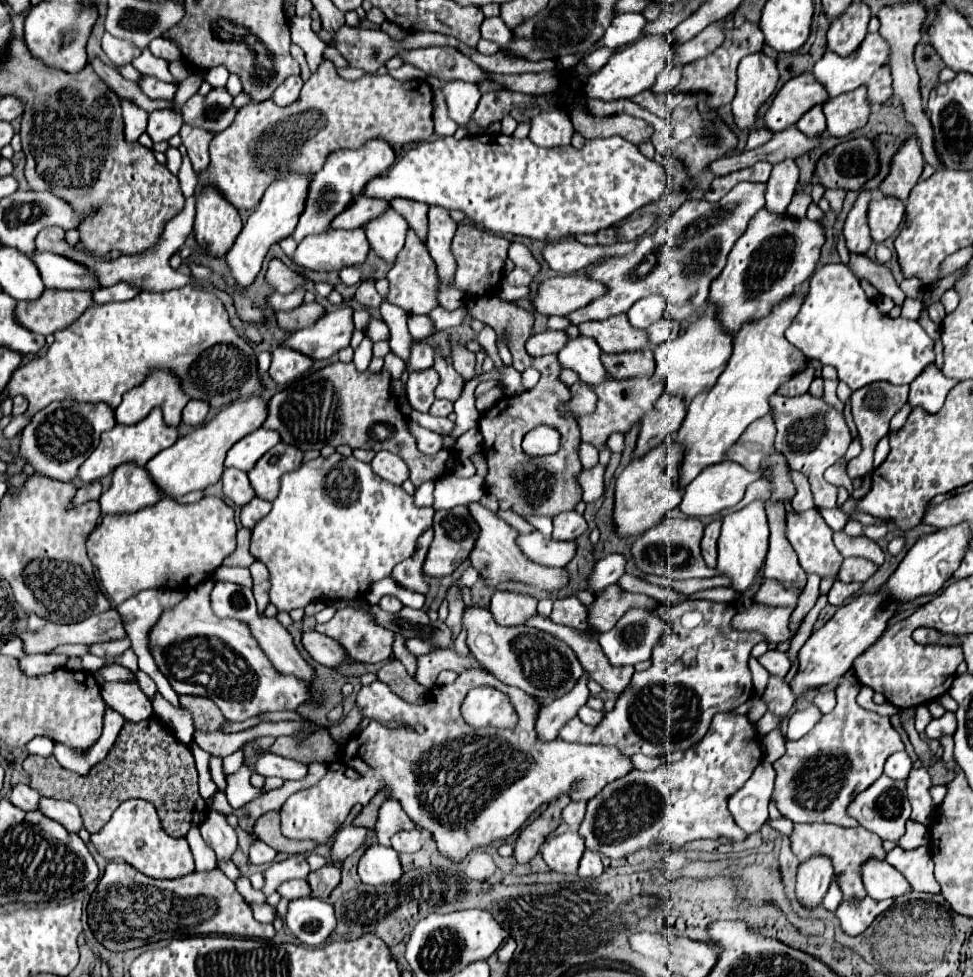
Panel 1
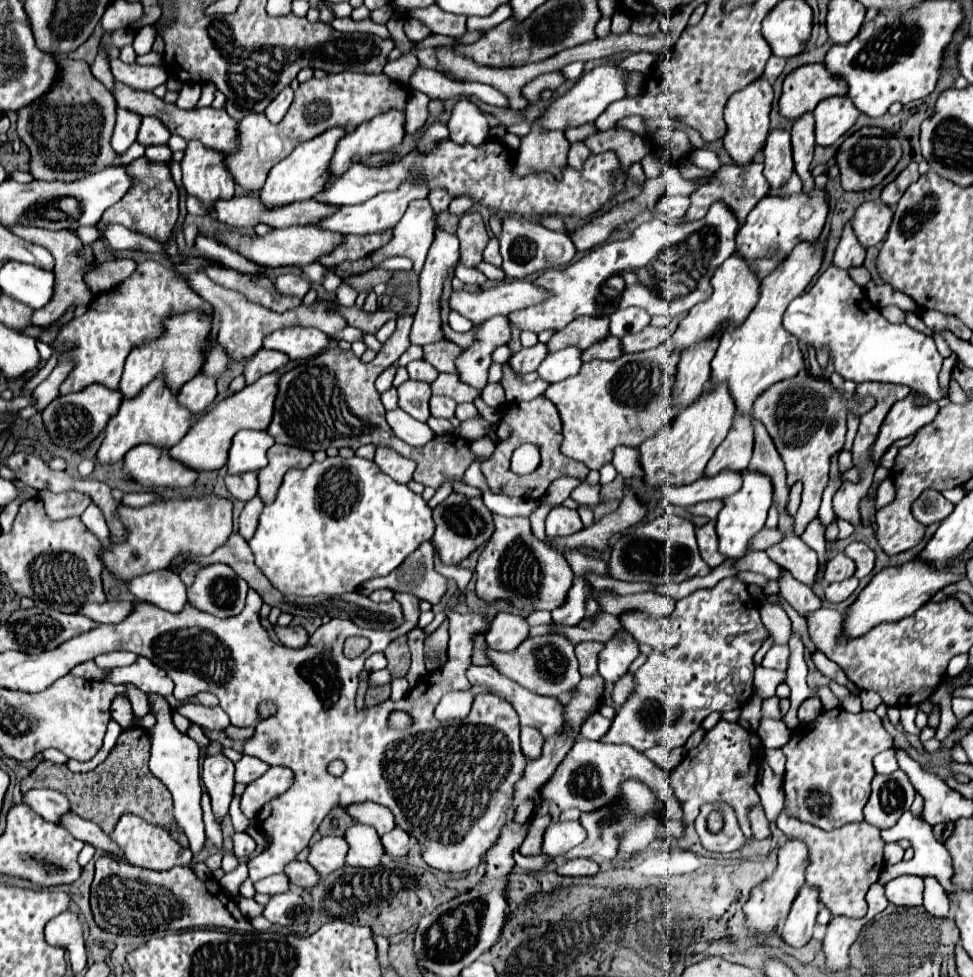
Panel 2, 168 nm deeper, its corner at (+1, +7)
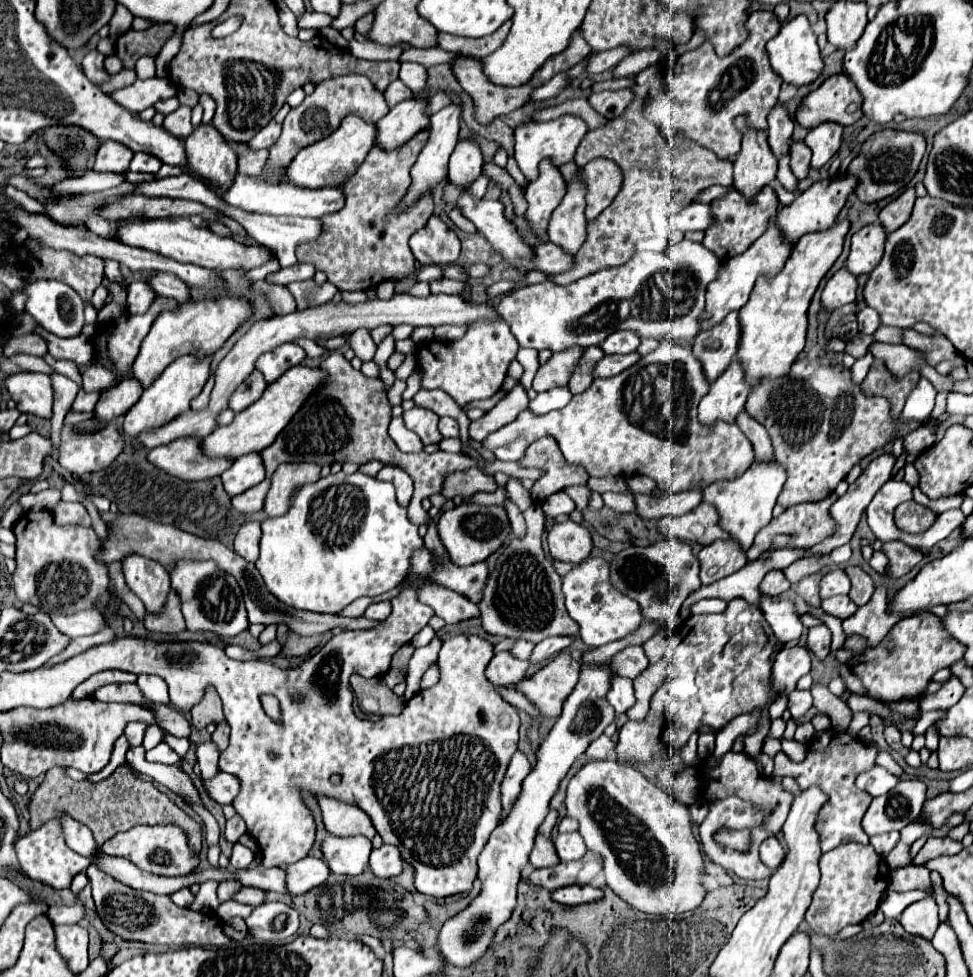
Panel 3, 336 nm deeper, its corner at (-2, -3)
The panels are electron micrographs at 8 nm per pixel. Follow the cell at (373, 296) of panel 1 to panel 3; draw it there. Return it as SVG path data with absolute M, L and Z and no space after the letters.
M366 328L356 330L356 332L348 338L348 342L350 342L350 348L356 352L356 356L358 356L362 362L372 360L374 352L376 352L376 344L374 344L374 340L372 340L372 336L370 336L370 332L368 332Z

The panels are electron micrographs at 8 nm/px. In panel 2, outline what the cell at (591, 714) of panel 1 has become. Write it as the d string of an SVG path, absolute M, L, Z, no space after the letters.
M595 712L585 720L585 724L581 728L581 736L587 740L601 740L607 734L609 726L611 726L611 720L607 720L599 712Z

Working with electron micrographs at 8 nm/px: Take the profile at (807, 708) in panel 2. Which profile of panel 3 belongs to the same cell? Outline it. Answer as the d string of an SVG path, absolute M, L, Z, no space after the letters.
M795 689L788 696L787 709L794 720L800 720L813 706L813 698L810 691Z

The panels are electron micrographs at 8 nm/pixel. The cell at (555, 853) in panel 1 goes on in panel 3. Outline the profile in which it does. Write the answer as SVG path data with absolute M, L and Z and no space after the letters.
M578 832L572 834L558 834L554 838L554 846L556 846L556 854L560 856L560 862L572 862L572 860L580 860L586 852L586 844L582 840L582 836Z

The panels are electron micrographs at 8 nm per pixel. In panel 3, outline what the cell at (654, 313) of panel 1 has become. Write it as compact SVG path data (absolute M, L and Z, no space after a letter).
M620 330L610 334L604 344L600 346L606 354L630 354L638 348L640 344L640 334L632 330Z

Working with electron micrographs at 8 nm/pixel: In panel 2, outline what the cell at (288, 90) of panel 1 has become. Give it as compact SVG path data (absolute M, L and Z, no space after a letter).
M287 86L287 88L283 88L283 90L279 92L279 96L265 108L265 116L269 118L269 122L273 122L273 124L281 122L283 116L285 116L285 112L287 112L289 106L291 106L291 100L293 100L293 90Z

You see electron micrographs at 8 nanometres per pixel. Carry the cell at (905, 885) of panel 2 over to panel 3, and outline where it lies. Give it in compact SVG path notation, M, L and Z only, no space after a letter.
M922 898L918 902L912 902L902 914L900 914L900 924L904 930L912 936L924 936L932 938L932 932L936 930L938 920L938 906L934 898Z

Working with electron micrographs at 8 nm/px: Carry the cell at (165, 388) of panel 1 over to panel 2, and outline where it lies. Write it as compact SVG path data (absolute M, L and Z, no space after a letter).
M189 310L183 314L171 314L163 322L163 334L161 338L153 342L143 342L141 346L135 346L125 362L125 372L121 378L121 392L125 398L133 398L141 392L143 386L147 386L159 372L165 372L167 386L175 392L181 390L185 382L189 382L195 374L201 372L201 366L205 362L205 350L207 350L207 338L211 332L211 318L205 322L199 320L197 310Z

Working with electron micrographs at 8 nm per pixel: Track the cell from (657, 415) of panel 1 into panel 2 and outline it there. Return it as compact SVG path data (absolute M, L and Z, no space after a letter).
M717 334L709 338L709 342L699 342L697 346L683 350L679 366L677 366L677 382L675 382L675 402L681 408L687 408L701 396L709 382L709 362L717 350Z

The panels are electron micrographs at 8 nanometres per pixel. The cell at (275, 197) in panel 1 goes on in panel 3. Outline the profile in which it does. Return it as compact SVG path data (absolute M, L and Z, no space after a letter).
M346 116L336 132L332 132L328 138L320 142L302 148L296 154L292 164L286 168L286 180L294 186L312 188L312 190L344 184L362 166L366 154L374 146L374 138L376 138L376 126L364 122L358 116Z

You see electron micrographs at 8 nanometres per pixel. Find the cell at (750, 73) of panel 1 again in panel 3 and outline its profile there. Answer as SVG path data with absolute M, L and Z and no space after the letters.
M736 116L734 124L744 132L742 148L734 160L734 188L744 196L754 196L776 178L778 162L768 148L766 130L752 128L748 116Z

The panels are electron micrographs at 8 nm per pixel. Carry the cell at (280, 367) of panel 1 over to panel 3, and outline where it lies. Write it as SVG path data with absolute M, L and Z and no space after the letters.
M254 370L238 388L236 392L232 394L232 400L230 400L230 408L234 412L240 412L244 408L248 408L250 404L254 404L266 390L266 380L264 380L264 374L260 374L258 370Z

